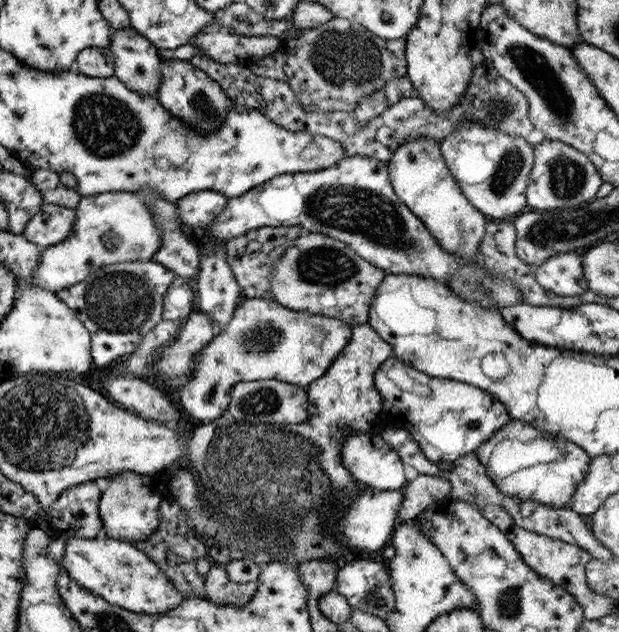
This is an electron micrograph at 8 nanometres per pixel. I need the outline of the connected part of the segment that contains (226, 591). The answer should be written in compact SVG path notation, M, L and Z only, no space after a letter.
M222 565L209 567L204 577L206 598L217 604L230 604L240 607L247 604L256 591L256 581L231 582Z

